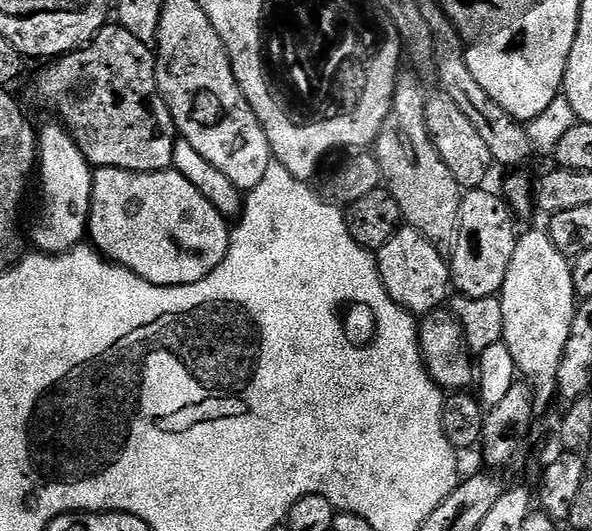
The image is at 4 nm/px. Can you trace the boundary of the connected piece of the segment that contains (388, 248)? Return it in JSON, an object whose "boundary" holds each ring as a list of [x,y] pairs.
{"boundary":[[[407,226],[399,230],[375,253],[376,269],[390,298],[400,308],[411,312],[417,318],[439,312],[449,303],[452,288],[452,269],[437,245],[432,244],[422,233]]]}

